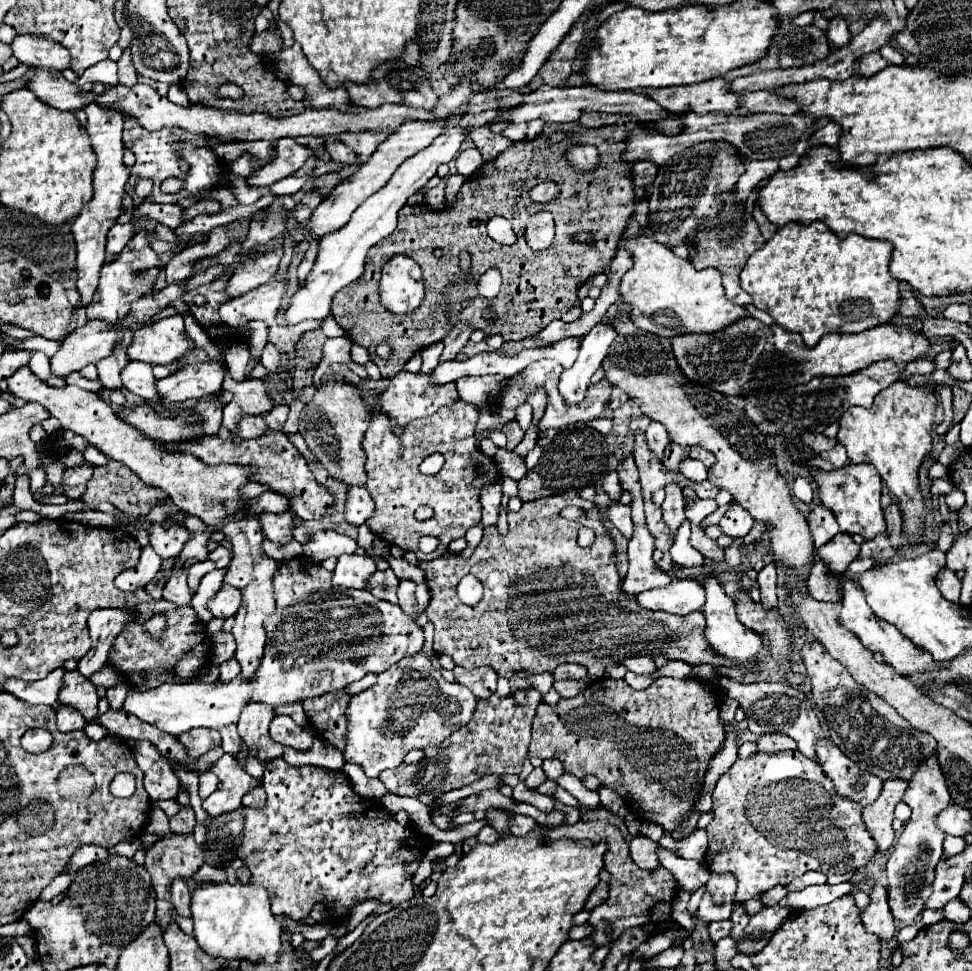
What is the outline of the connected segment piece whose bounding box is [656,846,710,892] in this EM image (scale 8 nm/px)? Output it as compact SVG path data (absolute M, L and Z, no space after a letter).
M660 846L656 850L656 854L658 854L660 864L674 874L680 890L694 892L696 888L706 884L710 878L710 870L706 870L704 860L684 860L684 858L676 856L674 852L660 848Z

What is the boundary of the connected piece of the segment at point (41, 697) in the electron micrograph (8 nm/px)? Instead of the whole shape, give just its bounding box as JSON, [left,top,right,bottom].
[2,668,68,706]

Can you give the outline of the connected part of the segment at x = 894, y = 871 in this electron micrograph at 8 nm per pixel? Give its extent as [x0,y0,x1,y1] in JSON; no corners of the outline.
[886,758,950,924]

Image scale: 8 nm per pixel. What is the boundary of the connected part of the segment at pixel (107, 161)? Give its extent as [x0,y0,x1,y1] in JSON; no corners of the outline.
[72,102,130,306]

